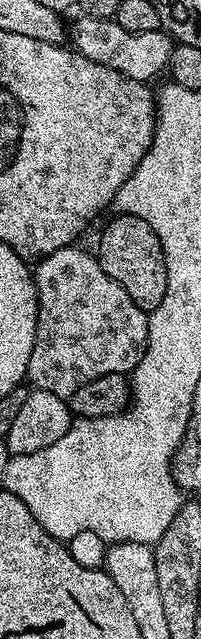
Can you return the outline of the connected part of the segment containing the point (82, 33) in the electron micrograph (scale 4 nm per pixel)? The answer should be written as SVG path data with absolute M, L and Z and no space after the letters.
M78 16L78 21L71 25L72 48L103 67L111 67L136 81L152 82L152 77L166 72L169 56L173 54L174 40L161 29L155 31L123 31L115 19L98 19L97 17Z

